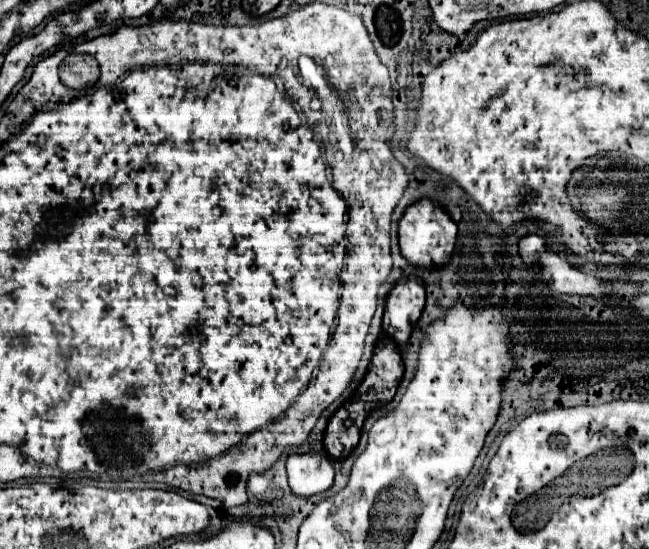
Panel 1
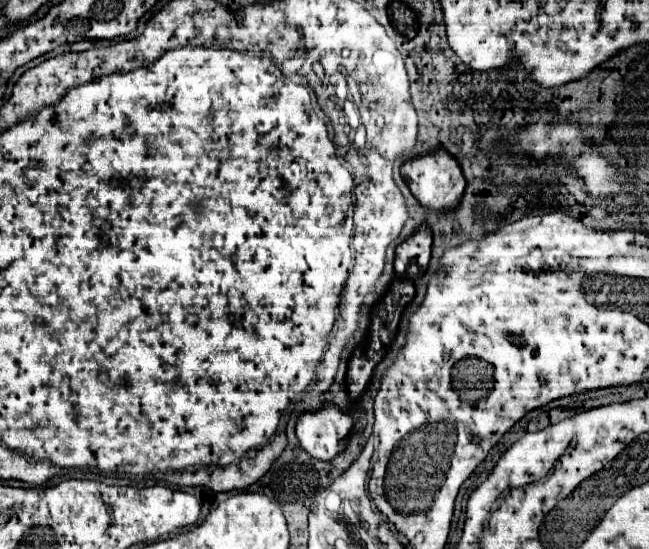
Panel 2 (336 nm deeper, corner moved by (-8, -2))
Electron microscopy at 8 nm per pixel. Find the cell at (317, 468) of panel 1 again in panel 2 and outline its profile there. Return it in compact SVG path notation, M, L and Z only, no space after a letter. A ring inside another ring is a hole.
M318 406L304 412L296 424L296 436L302 448L318 460L338 456L352 430L352 416L338 406Z

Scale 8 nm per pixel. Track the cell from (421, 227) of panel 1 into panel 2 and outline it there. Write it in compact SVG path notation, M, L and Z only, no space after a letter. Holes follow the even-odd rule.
M434 150L428 154L416 156L408 162L404 162L400 172L402 172L402 178L406 180L406 184L410 186L412 194L418 198L418 202L424 208L432 208L432 210L456 208L456 204L460 202L464 188L466 188L466 180L464 180L464 174L462 174L458 160L446 150Z

